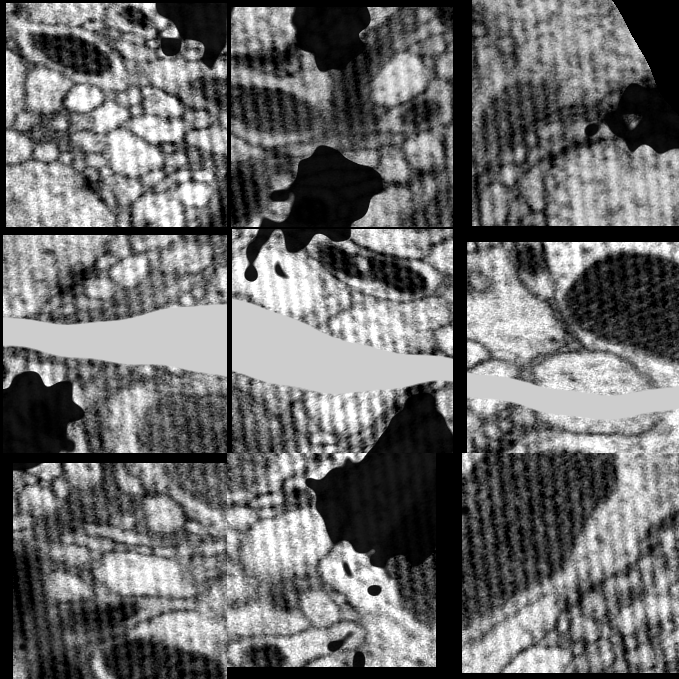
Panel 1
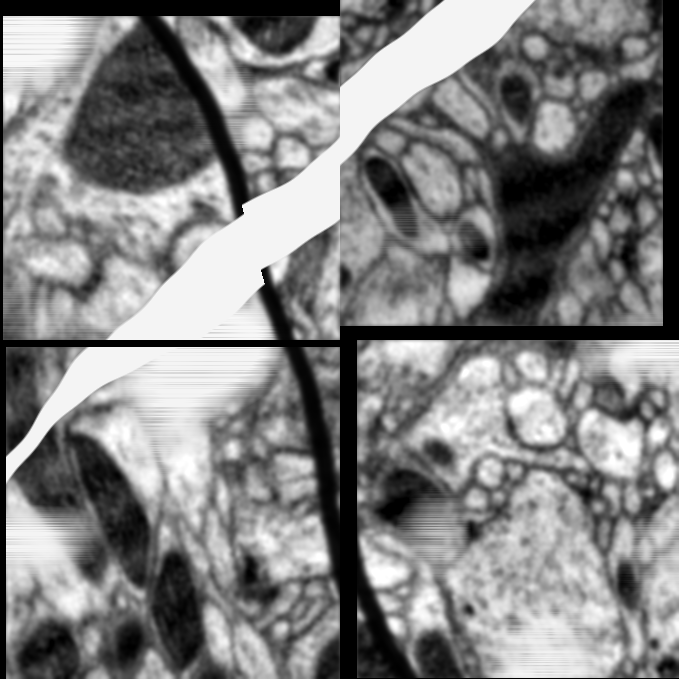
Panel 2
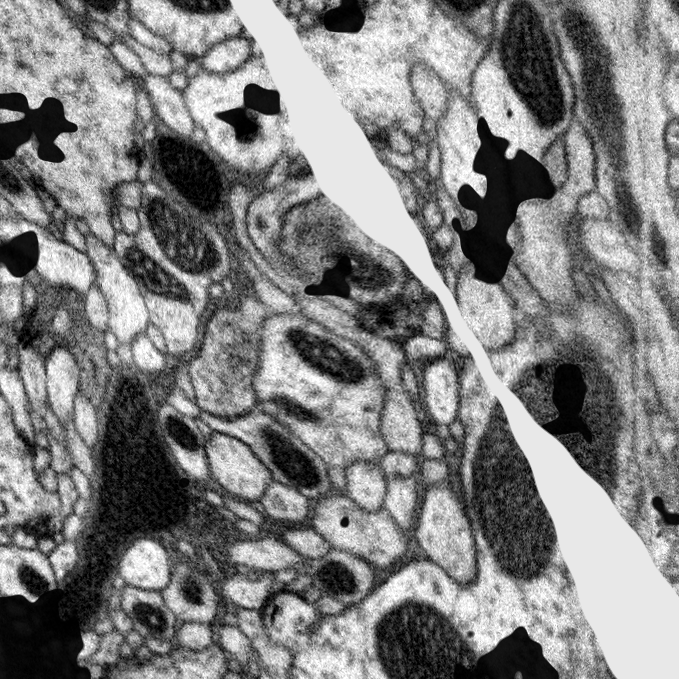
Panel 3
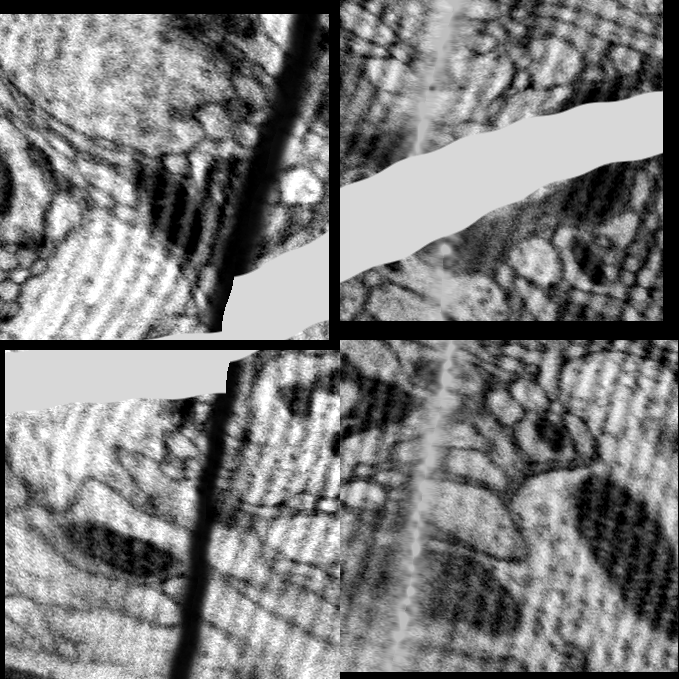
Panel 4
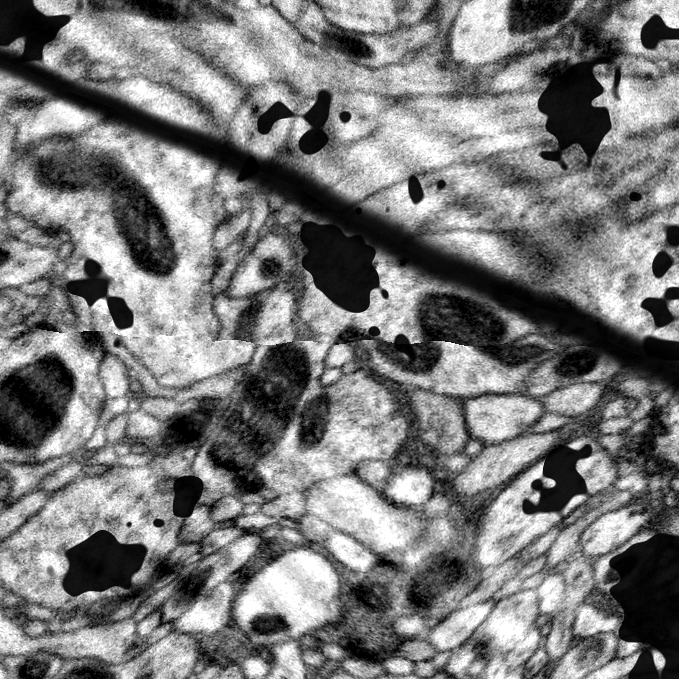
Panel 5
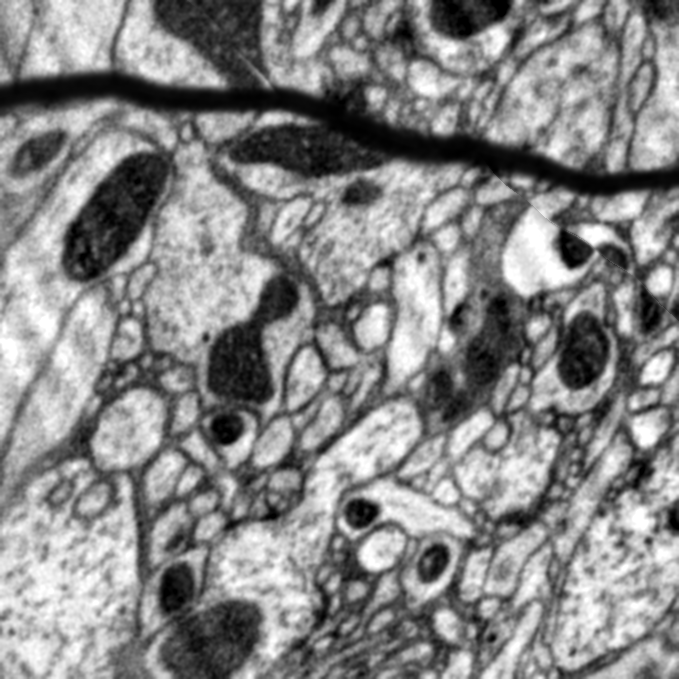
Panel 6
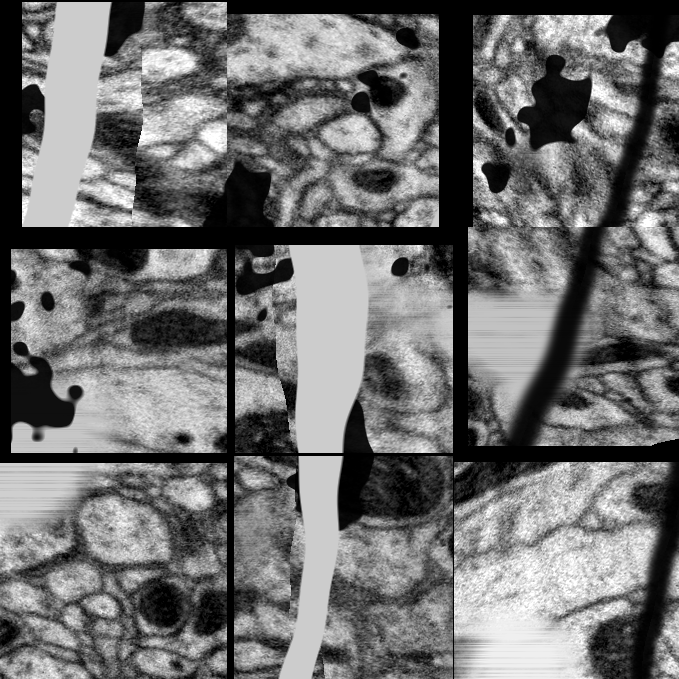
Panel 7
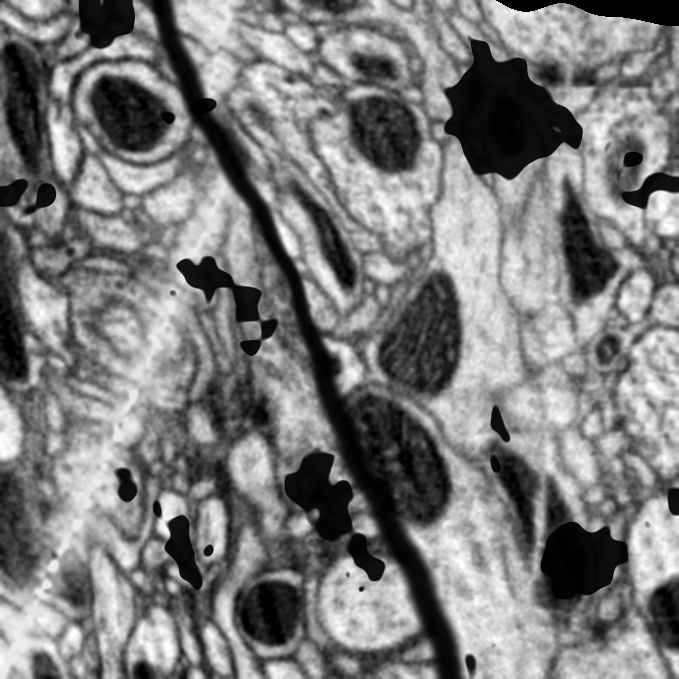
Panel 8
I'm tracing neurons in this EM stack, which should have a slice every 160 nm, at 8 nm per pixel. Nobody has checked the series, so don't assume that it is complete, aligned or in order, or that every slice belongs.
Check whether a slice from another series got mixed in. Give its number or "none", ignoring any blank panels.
none

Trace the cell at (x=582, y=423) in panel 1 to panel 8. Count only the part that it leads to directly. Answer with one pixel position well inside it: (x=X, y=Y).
(x=381, y=606)

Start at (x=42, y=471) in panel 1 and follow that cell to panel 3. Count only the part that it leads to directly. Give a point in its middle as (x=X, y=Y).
(x=227, y=56)

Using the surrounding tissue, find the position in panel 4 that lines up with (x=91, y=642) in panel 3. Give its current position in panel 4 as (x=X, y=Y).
(x=621, y=213)

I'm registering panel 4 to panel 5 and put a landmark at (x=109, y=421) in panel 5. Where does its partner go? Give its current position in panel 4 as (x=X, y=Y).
(x=64, y=172)

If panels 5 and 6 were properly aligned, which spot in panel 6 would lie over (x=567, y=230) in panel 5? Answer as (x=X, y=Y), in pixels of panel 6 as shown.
(x=30, y=419)

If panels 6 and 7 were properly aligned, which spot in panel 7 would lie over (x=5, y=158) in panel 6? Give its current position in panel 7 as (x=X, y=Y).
(x=394, y=366)

